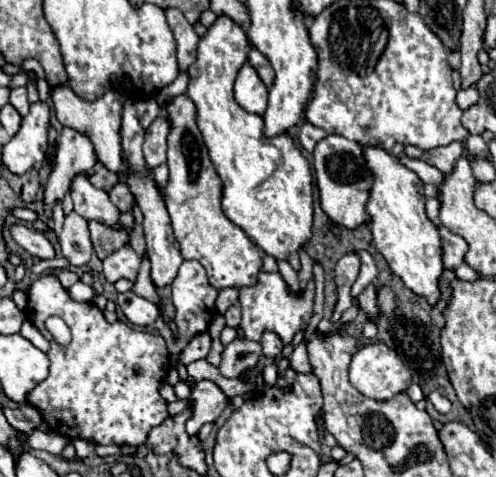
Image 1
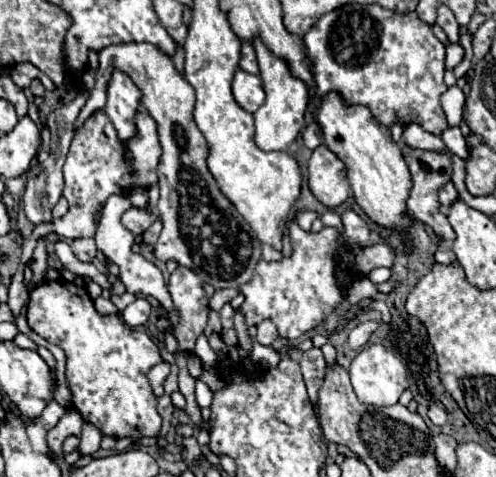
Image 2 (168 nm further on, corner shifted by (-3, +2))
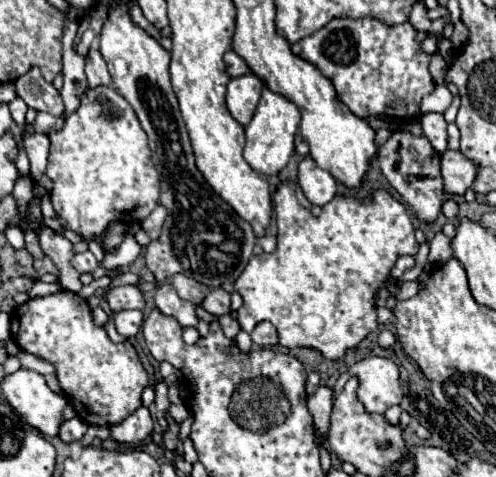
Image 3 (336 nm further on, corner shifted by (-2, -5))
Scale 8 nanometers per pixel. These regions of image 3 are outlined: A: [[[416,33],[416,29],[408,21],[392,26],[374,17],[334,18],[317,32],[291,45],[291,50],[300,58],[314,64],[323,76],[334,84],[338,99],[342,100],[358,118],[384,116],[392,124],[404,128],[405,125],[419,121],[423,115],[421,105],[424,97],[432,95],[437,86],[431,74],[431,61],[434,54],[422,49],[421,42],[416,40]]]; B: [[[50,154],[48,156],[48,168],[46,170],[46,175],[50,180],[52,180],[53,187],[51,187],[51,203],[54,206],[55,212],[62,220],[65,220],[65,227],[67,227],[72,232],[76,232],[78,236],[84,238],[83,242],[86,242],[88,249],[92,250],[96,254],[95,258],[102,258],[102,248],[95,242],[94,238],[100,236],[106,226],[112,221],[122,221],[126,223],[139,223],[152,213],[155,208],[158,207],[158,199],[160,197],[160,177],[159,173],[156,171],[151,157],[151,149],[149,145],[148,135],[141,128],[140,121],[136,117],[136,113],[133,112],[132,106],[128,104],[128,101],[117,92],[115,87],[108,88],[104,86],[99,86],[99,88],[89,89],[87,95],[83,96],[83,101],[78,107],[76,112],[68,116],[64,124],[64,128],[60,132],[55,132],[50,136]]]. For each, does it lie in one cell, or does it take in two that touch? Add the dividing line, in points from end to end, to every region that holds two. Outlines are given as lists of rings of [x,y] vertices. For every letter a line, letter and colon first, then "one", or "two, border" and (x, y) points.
A: one
B: one

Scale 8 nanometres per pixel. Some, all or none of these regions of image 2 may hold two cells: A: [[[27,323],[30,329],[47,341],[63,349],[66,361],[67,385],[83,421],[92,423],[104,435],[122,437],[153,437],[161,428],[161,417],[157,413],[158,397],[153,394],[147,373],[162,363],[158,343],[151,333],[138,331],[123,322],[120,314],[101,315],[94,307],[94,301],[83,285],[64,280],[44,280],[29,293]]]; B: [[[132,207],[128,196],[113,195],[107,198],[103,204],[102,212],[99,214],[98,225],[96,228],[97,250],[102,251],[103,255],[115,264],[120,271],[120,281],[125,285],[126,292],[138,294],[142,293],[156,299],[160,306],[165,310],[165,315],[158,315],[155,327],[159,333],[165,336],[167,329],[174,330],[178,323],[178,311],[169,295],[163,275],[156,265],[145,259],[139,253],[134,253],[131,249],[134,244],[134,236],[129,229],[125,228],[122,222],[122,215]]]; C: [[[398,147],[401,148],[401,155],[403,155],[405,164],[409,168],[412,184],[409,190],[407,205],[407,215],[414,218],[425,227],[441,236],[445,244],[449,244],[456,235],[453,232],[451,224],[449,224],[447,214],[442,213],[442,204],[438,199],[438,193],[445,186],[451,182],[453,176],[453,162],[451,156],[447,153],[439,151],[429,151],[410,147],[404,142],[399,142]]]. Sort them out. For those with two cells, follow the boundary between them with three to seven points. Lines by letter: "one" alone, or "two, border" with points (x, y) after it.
A: one
B: one
C: one

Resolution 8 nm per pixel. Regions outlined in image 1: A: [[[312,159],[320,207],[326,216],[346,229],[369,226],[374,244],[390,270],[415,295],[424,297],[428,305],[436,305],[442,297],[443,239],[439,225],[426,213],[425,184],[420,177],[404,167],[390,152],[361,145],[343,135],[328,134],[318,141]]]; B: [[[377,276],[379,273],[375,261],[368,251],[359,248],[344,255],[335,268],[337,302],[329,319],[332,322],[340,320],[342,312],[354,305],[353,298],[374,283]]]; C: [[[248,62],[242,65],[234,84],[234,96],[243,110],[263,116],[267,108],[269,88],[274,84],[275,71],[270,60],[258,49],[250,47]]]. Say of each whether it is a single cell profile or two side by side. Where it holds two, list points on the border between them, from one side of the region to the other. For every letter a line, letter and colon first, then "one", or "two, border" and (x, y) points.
A: two, border (366, 146), (364, 156), (371, 176), (365, 205), (370, 217), (369, 226)
B: two, border (354, 252), (360, 261), (360, 265), (357, 276), (350, 288), (350, 294), (353, 297)
C: two, border (248, 62), (254, 67), (258, 77), (268, 88)

